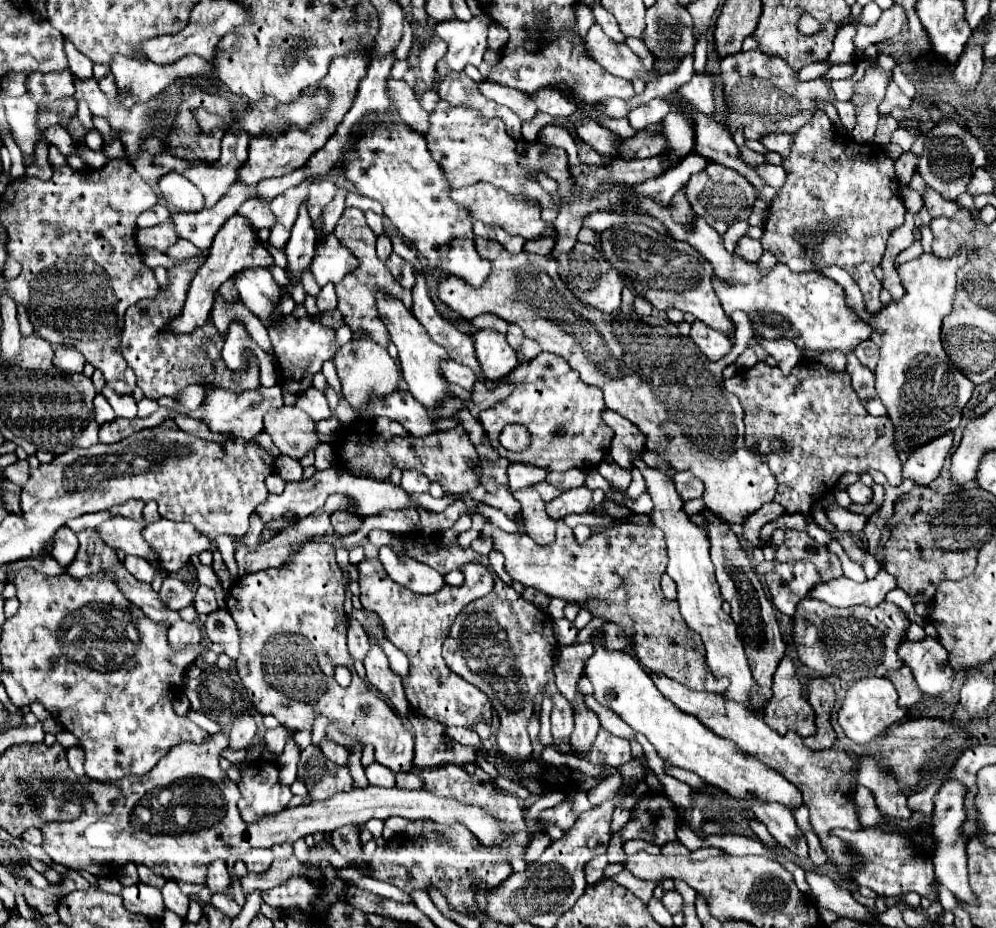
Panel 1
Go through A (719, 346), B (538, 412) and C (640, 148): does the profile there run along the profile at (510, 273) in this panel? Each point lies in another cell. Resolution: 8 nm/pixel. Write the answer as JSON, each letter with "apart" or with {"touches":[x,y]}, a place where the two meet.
{"A":{"touches":[705,355]},"B":{"touches":[579,375]},"C":"apart"}

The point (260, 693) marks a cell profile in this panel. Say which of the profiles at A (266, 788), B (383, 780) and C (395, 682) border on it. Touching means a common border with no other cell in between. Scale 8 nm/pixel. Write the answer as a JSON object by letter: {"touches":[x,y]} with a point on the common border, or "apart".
{"A":"apart","B":{"touches":[385,766]},"C":{"touches":[384,699]}}

